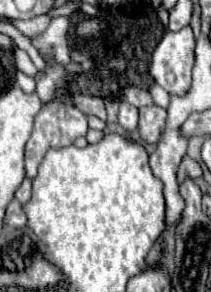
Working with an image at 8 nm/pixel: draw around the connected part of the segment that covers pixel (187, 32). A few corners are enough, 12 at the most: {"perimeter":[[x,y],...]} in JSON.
{"perimeter":[[187,25],[157,43],[149,73],[169,93],[191,87],[195,37]]}

